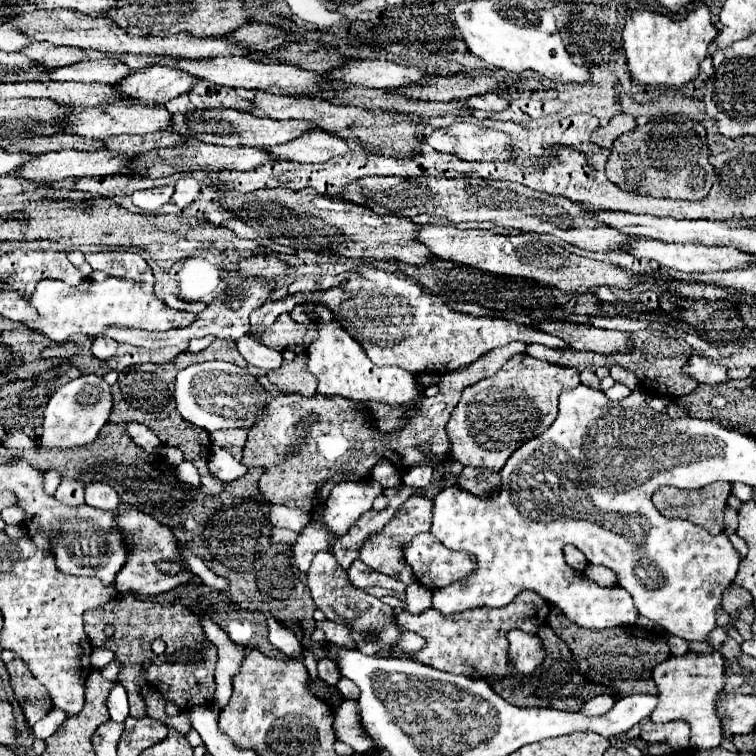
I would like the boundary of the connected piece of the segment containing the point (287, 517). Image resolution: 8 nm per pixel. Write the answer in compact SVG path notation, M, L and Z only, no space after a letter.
M270 506L270 516L268 518L276 528L286 528L286 530L292 530L292 532L300 532L312 516L306 508Z

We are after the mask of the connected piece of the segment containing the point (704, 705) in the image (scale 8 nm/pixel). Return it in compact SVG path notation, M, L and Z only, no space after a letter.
M688 652L684 656L672 656L658 664L652 670L652 678L658 684L658 706L652 712L652 722L670 722L670 720L686 720L692 728L690 746L692 748L712 748L720 746L722 730L720 720L714 712L714 700L718 692L724 688L724 660L718 652L712 654L696 654Z

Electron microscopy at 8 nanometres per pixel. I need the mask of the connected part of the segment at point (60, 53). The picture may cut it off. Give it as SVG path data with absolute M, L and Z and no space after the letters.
M34 42L32 48L24 48L26 56L32 56L46 68L56 68L56 66L66 66L74 64L80 60L86 60L88 54L80 48L66 48L66 46L54 46L48 42Z

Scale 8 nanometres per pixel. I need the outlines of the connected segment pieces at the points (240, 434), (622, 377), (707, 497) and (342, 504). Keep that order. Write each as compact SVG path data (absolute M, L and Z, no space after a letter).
M219 429L210 434L210 441L213 445L225 448L243 448L247 440L245 429Z
M612 366L612 368L610 368L610 374L612 374L612 378L614 378L616 382L626 384L630 390L636 390L636 388L638 388L638 378L636 378L636 374L634 374L632 370L622 368L622 366Z
M712 482L698 490L662 486L654 492L654 506L664 516L684 518L692 524L706 528L710 534L720 534L724 530L722 510L730 490L730 482Z
M368 478L368 482L338 482L326 500L328 512L324 512L324 524L336 532L336 538L346 534L358 516L372 508L372 500L382 492L384 486L372 478Z

